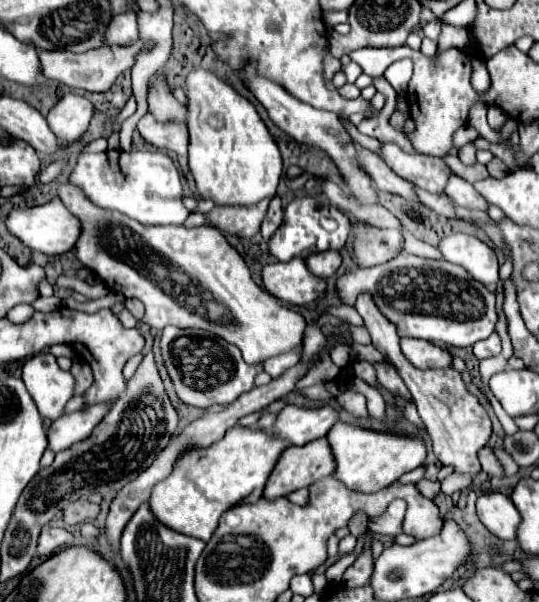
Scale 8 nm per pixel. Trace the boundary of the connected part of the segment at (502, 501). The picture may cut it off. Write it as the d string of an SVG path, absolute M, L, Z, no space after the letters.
M481 493L477 499L477 515L493 535L501 539L515 539L515 531L521 517L511 499L503 493Z

